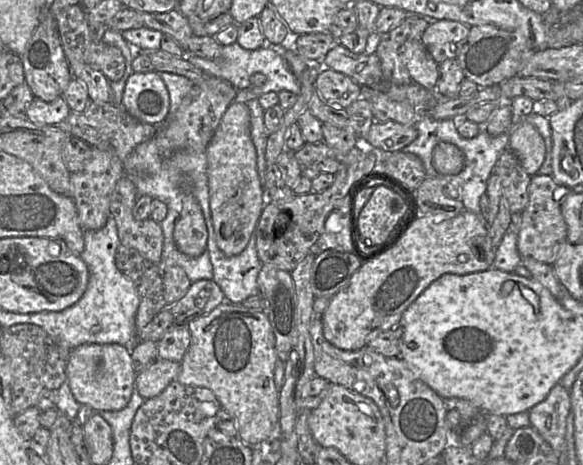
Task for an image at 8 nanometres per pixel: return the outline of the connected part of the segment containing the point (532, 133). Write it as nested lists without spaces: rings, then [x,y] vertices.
[[[516,121],[512,125],[508,148],[516,155],[523,170],[531,177],[537,174],[545,157],[545,143],[537,129],[526,121]]]

